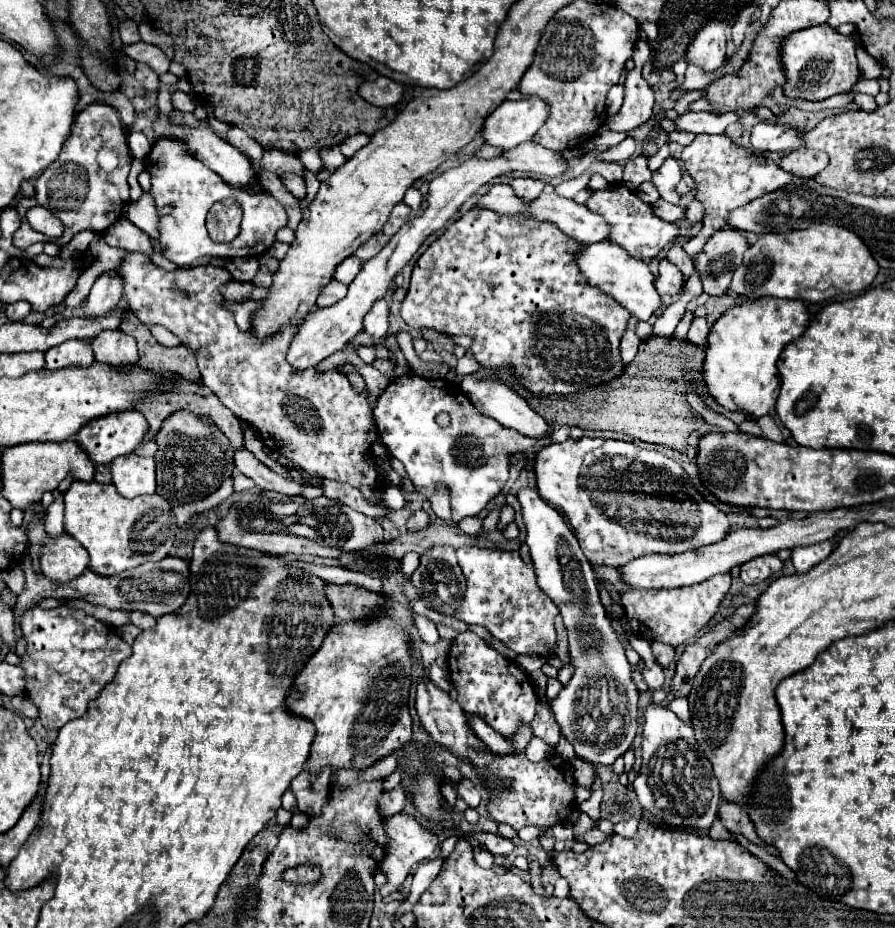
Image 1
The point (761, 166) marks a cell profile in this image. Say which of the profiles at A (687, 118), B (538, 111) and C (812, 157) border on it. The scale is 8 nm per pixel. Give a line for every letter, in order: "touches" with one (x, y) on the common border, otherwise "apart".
A: touches (709, 133)
B: apart
C: touches (785, 171)

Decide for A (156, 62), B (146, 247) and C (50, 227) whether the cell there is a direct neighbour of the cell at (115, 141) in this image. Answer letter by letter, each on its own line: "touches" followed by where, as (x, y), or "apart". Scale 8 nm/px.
A: apart
B: touches (111, 225)
C: touches (42, 232)

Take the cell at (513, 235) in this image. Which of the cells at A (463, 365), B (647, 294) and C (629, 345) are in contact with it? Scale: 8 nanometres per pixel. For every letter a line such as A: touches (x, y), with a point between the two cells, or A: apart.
A: touches (475, 359)
B: touches (597, 287)
C: touches (620, 341)

